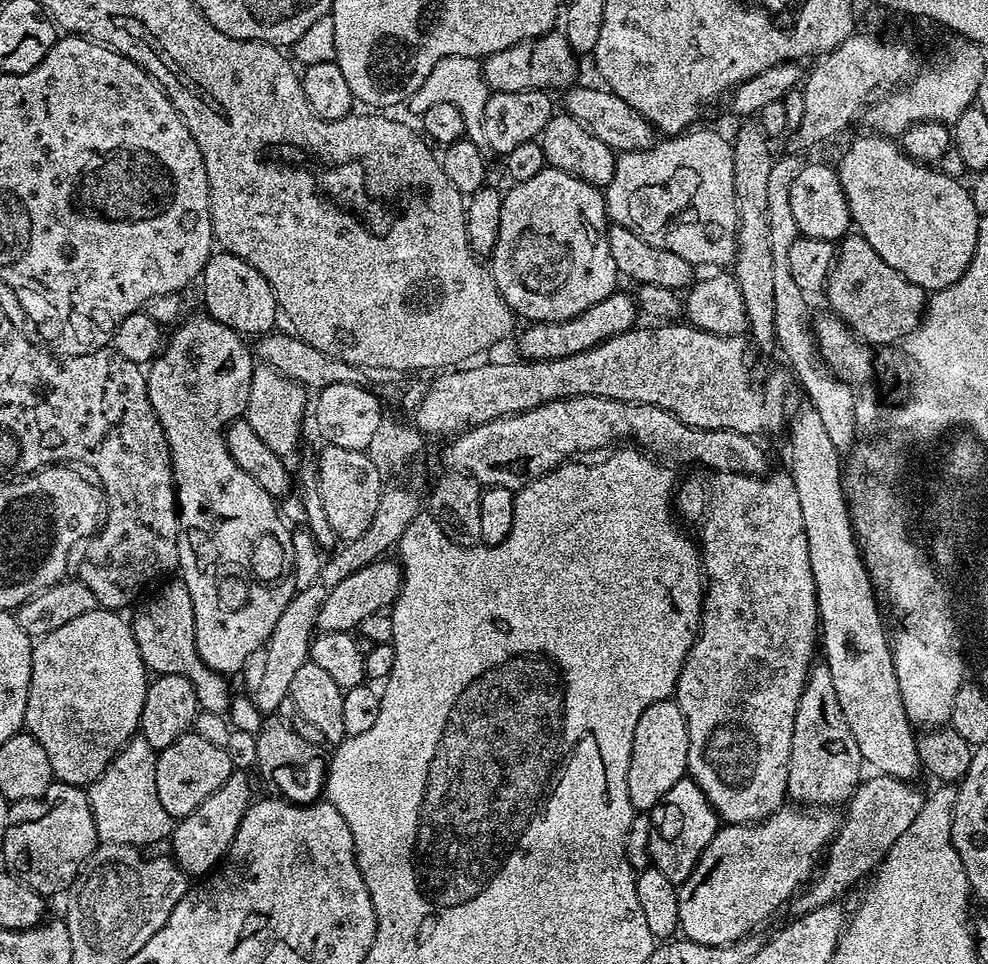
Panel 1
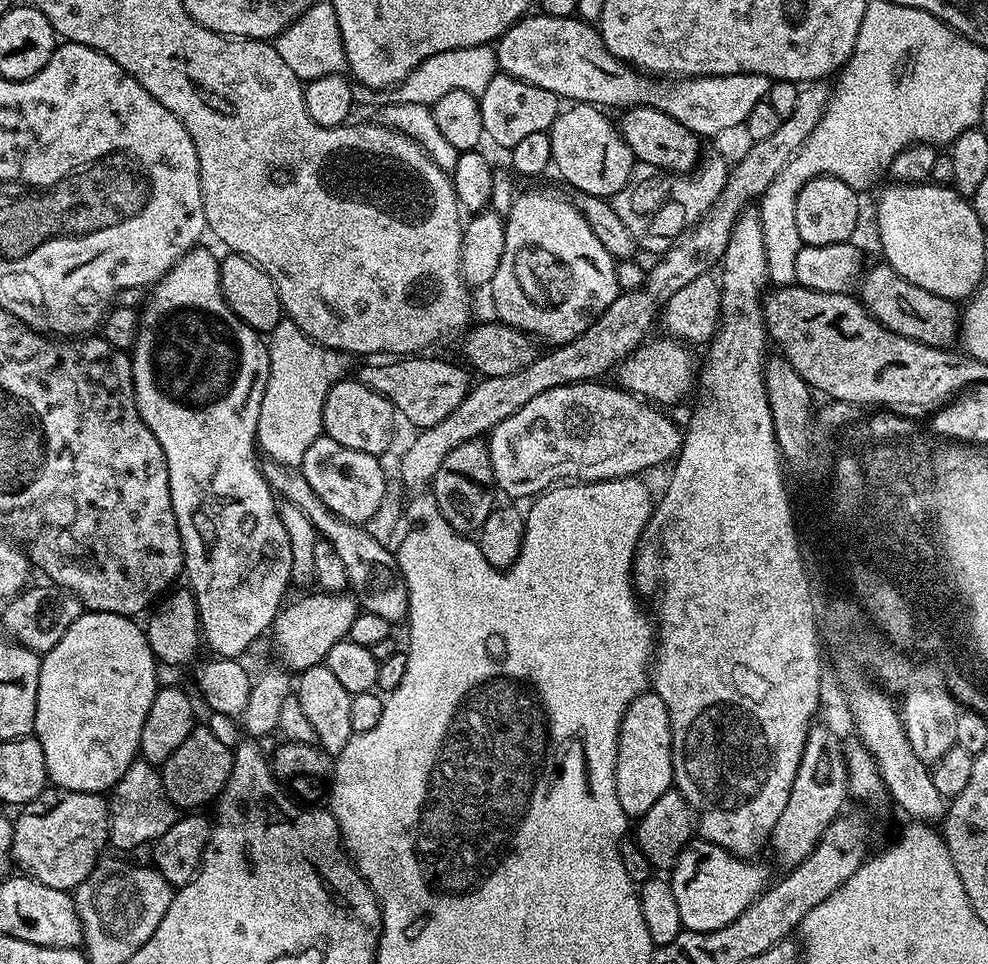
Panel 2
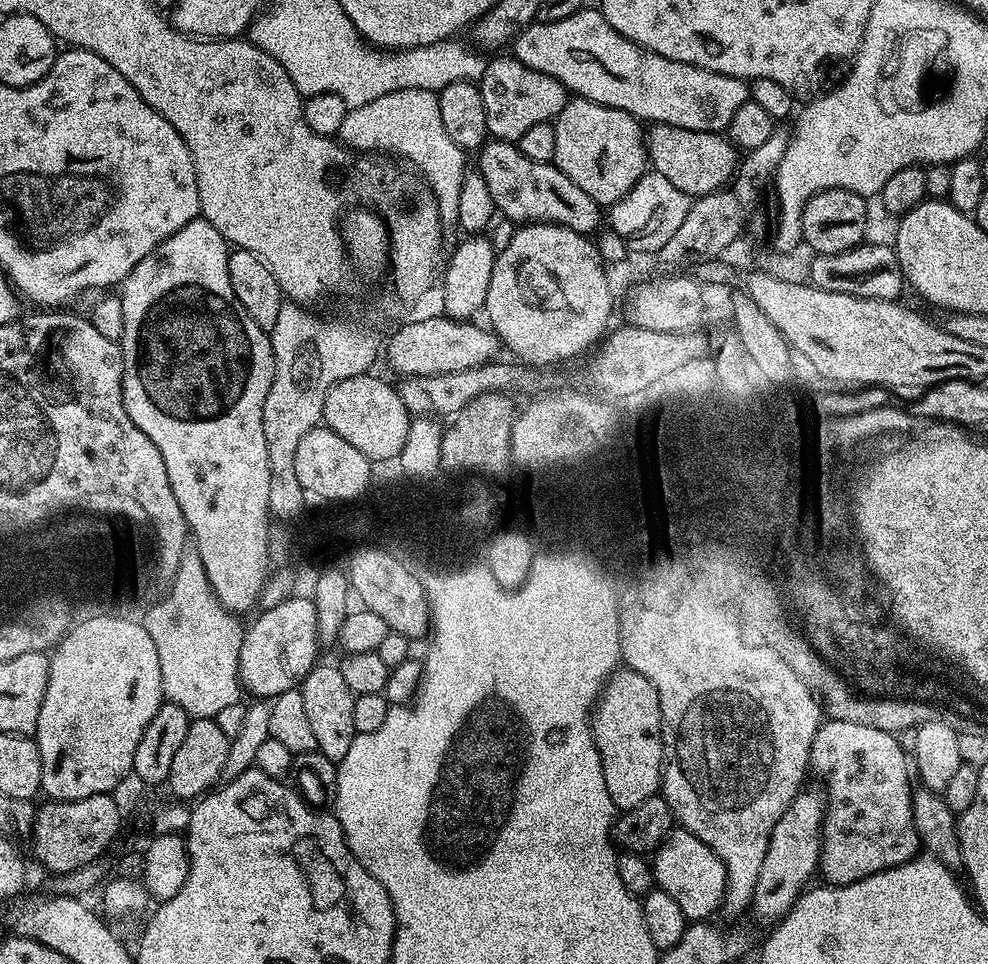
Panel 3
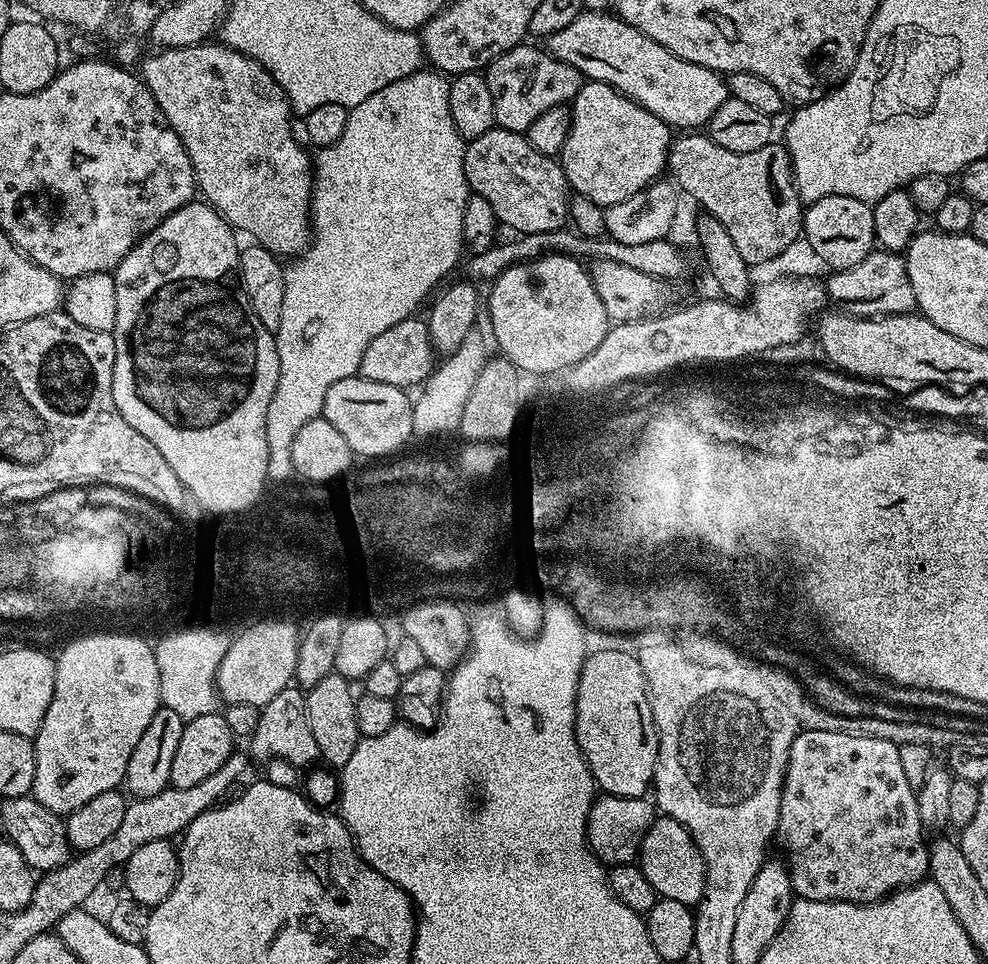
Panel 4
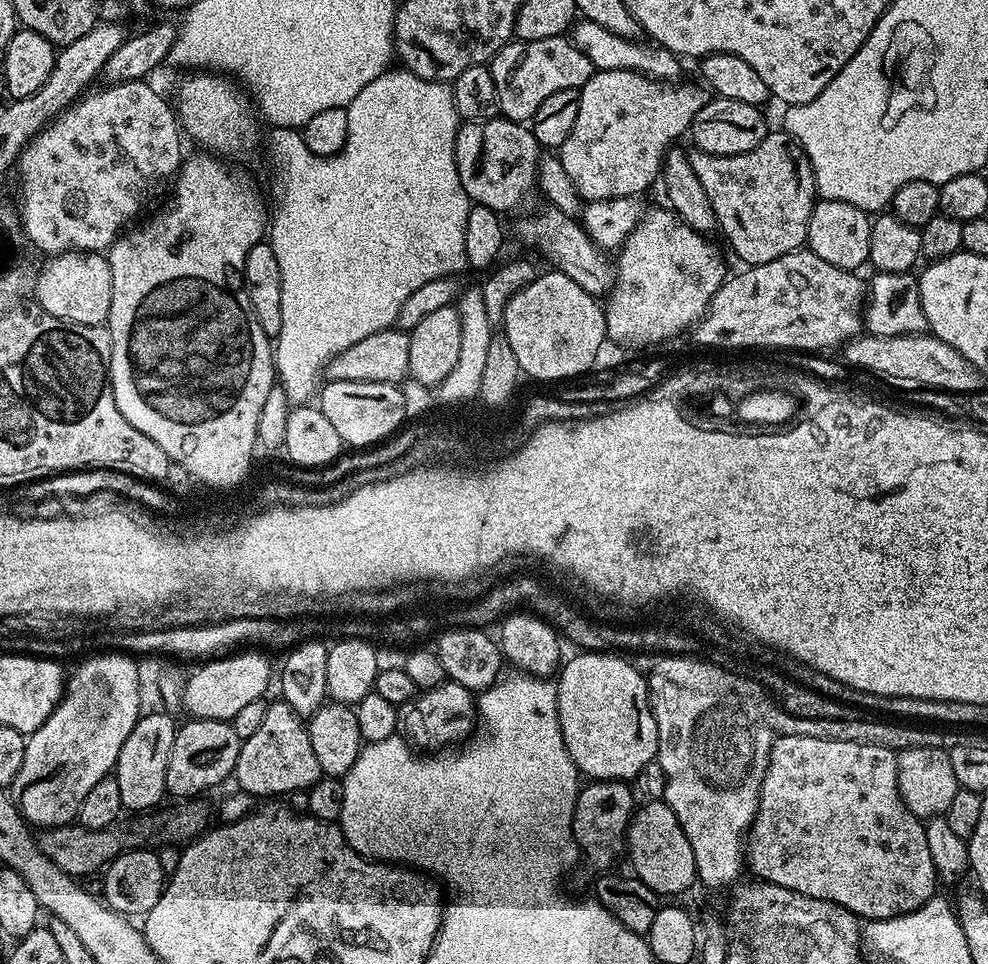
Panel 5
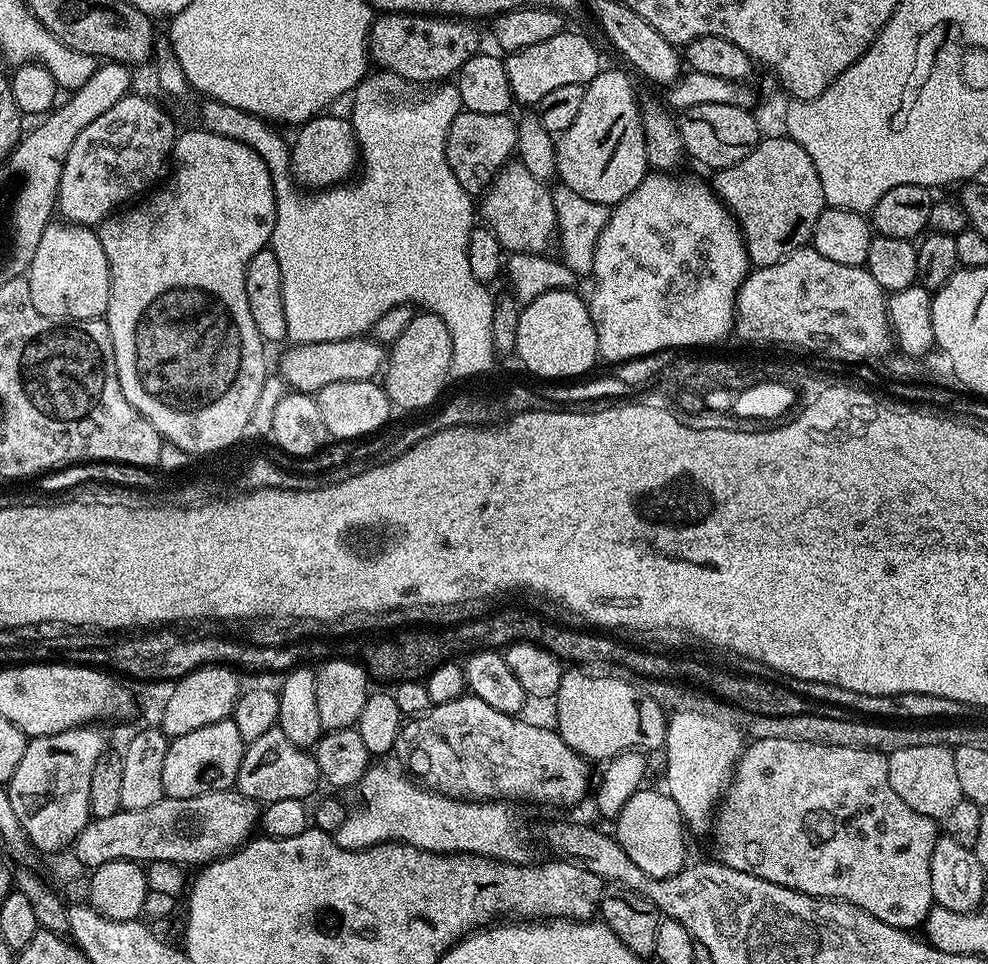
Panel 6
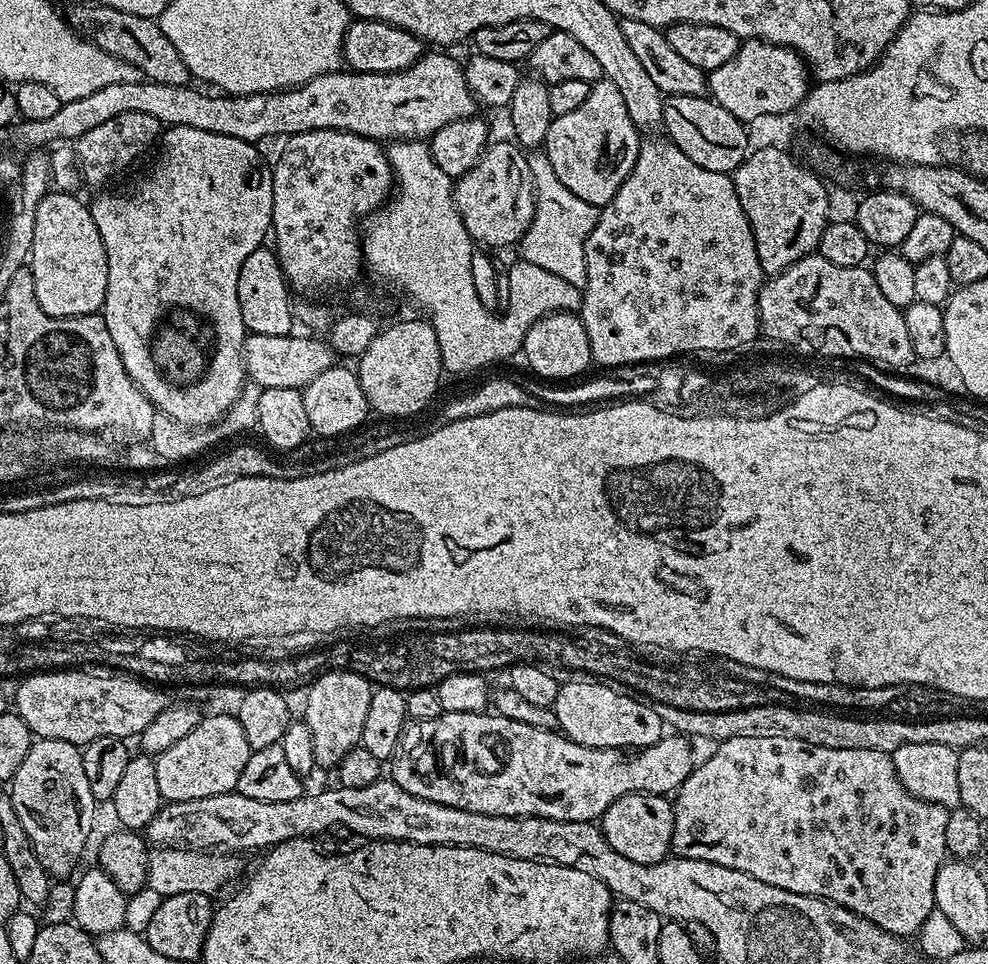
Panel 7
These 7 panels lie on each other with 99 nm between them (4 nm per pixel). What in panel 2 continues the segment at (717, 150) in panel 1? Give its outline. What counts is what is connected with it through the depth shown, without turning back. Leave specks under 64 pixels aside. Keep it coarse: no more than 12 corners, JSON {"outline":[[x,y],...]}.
{"outline":[[637,163],[610,203],[661,254],[724,193],[729,165],[688,174]]}

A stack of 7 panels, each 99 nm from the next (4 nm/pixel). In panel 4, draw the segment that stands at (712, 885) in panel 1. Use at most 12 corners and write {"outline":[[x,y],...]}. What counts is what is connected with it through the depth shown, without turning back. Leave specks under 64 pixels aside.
{"outline":[[661,815],[638,863],[657,897],[699,904],[704,859],[692,835]]}

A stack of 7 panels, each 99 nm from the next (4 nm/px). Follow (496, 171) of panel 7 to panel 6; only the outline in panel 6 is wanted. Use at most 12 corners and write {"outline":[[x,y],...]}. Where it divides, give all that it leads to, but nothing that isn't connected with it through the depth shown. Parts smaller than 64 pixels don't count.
{"outline":[[509,162],[478,212],[505,253],[547,253],[552,192]]}

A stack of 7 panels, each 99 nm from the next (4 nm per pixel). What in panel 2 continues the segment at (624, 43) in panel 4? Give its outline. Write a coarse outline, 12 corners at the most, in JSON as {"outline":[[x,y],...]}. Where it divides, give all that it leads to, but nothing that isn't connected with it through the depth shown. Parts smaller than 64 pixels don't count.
{"outline":[[529,14],[499,71],[564,102],[650,106],[701,138],[739,129],[769,77],[657,78],[589,21]]}

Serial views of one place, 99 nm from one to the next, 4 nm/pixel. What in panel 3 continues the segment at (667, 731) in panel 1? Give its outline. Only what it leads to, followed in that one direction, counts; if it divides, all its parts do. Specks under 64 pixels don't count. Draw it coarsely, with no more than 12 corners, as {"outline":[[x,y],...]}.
{"outline":[[621,667],[591,713],[606,790],[627,810],[661,791],[658,690]]}

